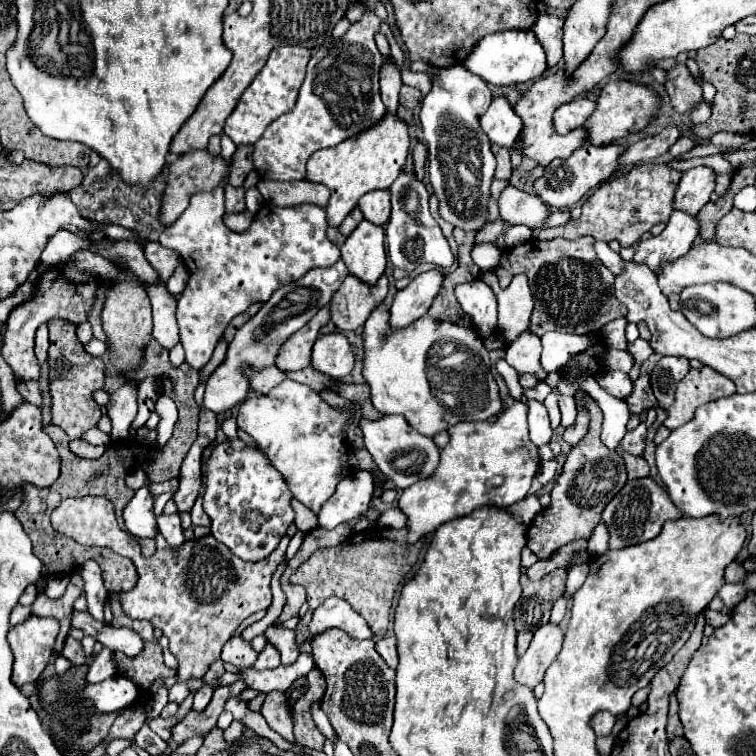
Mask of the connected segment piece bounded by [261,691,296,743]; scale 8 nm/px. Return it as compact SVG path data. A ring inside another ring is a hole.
M270 692L267 694L262 706L261 714L271 729L288 742L296 743L293 734L293 721L287 712L285 704L286 698L283 692Z

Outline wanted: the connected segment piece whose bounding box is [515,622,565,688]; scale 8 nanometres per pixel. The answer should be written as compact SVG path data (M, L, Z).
M547 622L547 626L537 628L527 652L519 658L519 664L515 668L517 682L535 688L543 680L545 670L557 658L563 638L565 638L565 634L559 624Z

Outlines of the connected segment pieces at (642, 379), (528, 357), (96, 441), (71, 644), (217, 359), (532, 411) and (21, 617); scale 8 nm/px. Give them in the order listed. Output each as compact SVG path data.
M643 374L635 380L633 392L627 398L627 404L629 404L629 410L635 414L639 414L643 408L651 408L657 404L653 398L653 388L649 386L649 374Z
M523 332L515 342L507 346L505 360L519 372L527 374L533 372L539 376L539 380L545 378L545 370L539 364L541 356L541 340L533 332Z
M97 428L88 430L81 438L93 445L105 445L112 441L110 434L104 433Z
M67 636L65 646L63 646L63 654L65 654L65 658L69 658L73 664L85 664L85 662L87 662L87 656L85 656L85 652L83 652L81 642L75 640L73 636Z
M221 338L210 358L209 362L199 371L199 381L206 381L211 373L223 362L226 356L228 343Z
M529 400L529 438L535 446L543 446L549 444L553 430L549 424L549 414L547 408L541 402Z
M17 604L17 606L13 608L13 612L11 612L11 626L25 622L29 616L31 616L31 608L29 608L29 606Z

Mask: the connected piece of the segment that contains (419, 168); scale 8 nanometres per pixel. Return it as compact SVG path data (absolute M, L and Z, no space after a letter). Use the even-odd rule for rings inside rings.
M419 142L419 144L413 148L413 164L415 164L415 176L417 176L417 180L423 180L423 176L425 176L427 156L429 156L427 146L425 146L423 142Z

